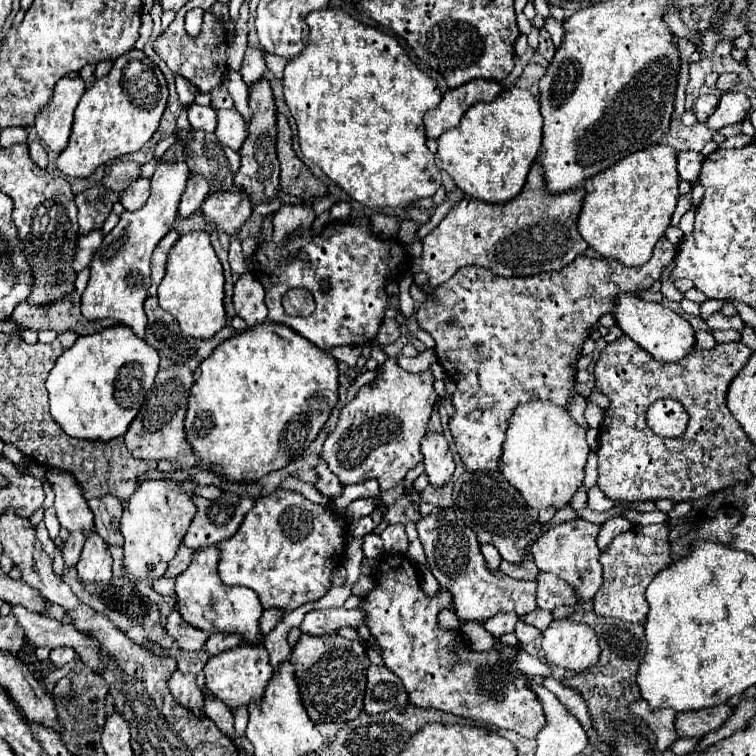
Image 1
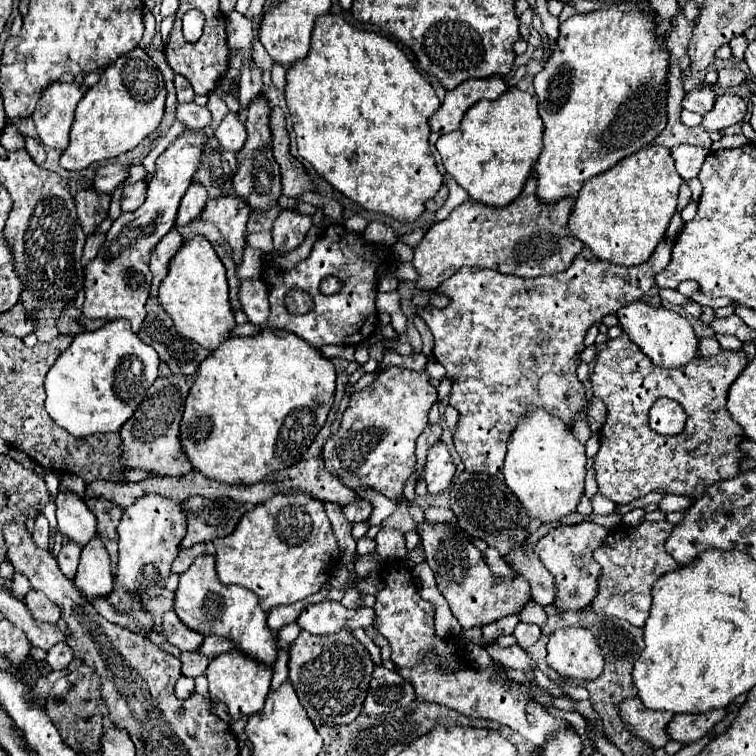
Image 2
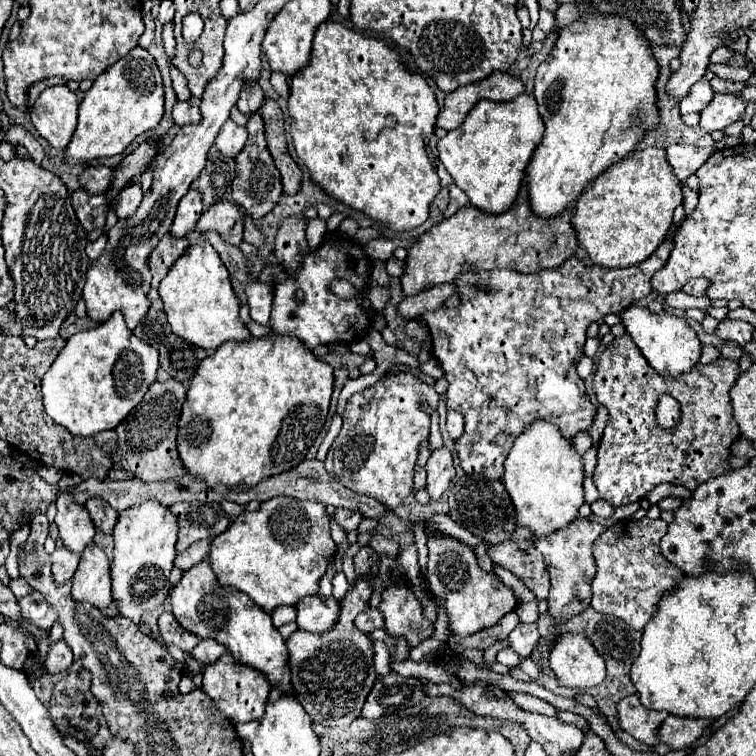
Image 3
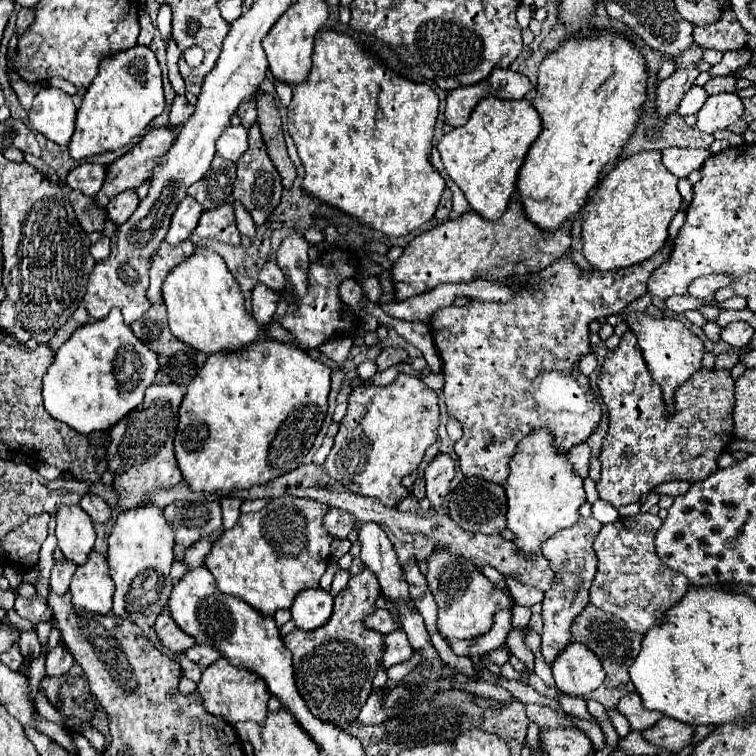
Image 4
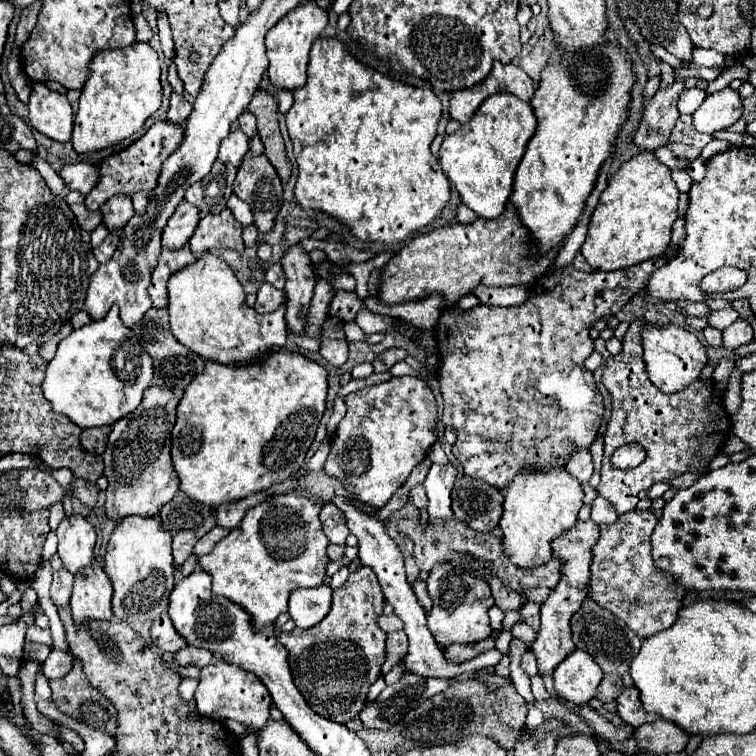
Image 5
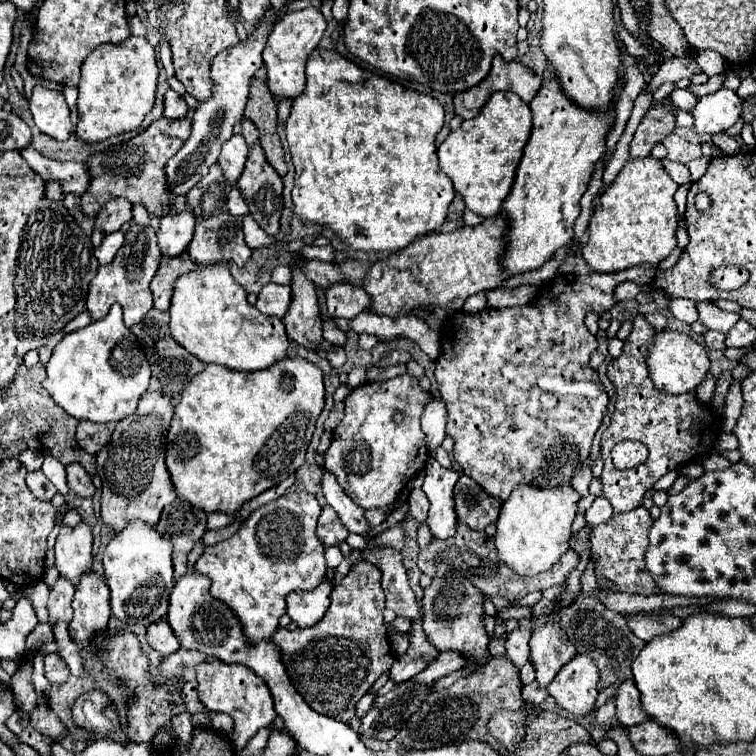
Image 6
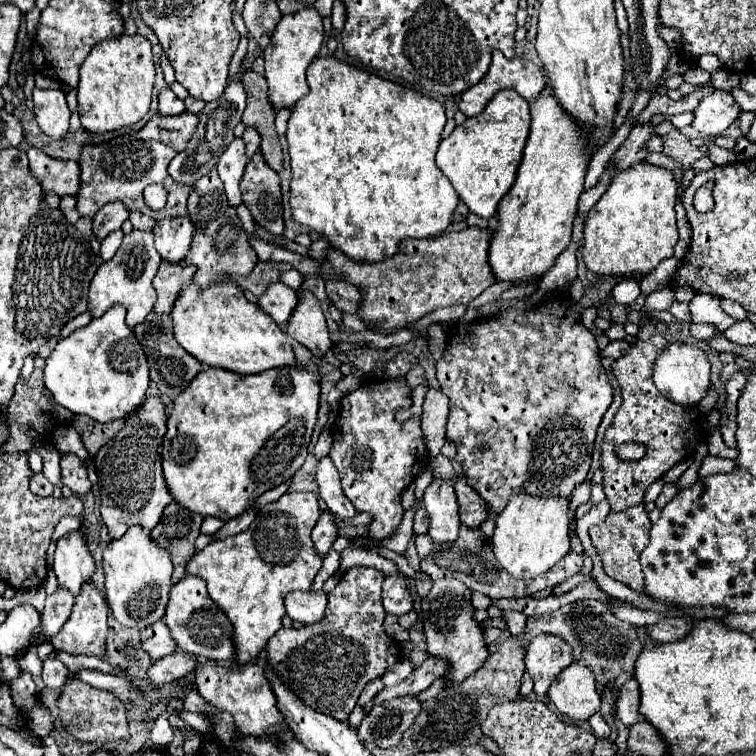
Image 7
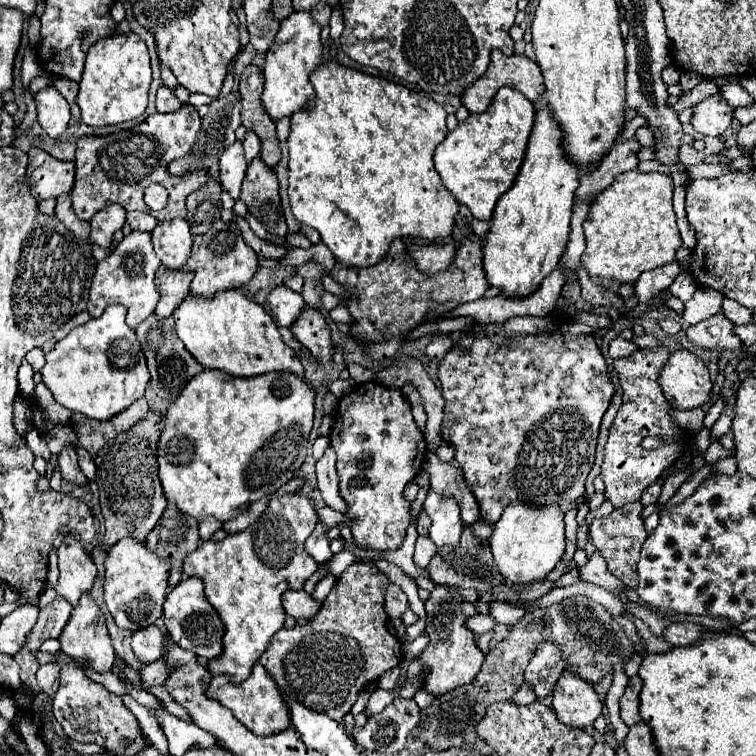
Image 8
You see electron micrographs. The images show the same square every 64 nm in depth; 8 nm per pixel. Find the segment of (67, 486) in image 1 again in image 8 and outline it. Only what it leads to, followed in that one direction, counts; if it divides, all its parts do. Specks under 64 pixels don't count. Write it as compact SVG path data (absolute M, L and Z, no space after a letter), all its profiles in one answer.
M68 536L58 548L58 570L60 578L54 586L58 598L68 600L78 606L80 598L88 594L96 580L96 566L92 558L84 552L76 536Z

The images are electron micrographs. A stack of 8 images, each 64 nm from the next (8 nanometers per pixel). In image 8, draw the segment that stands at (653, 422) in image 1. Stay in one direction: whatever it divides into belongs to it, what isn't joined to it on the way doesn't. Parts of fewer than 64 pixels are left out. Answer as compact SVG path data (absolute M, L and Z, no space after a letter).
M674 352L660 372L660 386L674 408L694 410L710 402L712 380L708 368L692 352Z

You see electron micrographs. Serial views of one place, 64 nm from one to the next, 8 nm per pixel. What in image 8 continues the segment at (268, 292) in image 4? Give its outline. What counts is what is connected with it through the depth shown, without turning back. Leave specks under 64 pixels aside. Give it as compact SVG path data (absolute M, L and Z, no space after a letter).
M276 286L270 292L268 302L270 302L276 322L284 328L290 328L298 320L298 316L302 314L302 310L306 308L304 298L286 286Z

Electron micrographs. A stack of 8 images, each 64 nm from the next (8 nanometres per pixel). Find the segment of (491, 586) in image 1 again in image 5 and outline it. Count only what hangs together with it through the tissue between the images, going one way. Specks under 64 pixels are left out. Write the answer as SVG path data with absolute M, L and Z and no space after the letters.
M440 566L430 572L426 584L428 596L432 598L432 610L426 616L428 630L434 634L440 648L450 644L476 644L492 634L488 608L494 604L494 600L486 582L472 578L468 572L454 572L452 566Z

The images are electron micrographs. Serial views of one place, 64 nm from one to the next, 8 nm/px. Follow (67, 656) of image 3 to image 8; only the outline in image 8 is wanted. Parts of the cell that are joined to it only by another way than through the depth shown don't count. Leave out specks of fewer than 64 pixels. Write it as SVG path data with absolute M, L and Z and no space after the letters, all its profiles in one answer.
M44 664L40 666L40 670L36 672L36 680L38 680L38 688L40 692L48 694L50 698L56 694L58 690L58 666L56 664Z

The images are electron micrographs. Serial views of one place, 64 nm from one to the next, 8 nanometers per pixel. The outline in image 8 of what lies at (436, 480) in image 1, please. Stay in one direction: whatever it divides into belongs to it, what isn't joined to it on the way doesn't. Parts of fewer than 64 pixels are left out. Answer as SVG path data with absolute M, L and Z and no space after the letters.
M434 490L428 492L424 500L424 510L432 520L430 526L430 540L442 548L442 546L458 546L460 534L462 534L462 518L460 508L454 498L442 498Z

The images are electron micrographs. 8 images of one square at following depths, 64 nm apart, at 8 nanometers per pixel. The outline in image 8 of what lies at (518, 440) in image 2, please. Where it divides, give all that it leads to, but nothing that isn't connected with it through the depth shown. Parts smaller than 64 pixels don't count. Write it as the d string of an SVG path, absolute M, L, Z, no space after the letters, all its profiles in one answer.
M514 502L504 510L498 524L494 524L494 532L488 542L494 554L494 562L508 584L538 582L546 578L546 574L550 574L550 570L560 562L566 546L562 516L564 514L558 510L558 506L532 508L520 502Z

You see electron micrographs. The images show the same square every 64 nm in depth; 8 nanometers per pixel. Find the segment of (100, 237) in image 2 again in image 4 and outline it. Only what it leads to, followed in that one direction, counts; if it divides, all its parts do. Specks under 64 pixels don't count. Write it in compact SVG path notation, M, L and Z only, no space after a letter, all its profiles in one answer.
M104 236L104 238L100 238L96 244L92 244L92 246L90 246L90 254L94 256L96 262L106 260L106 258L110 256L110 238Z

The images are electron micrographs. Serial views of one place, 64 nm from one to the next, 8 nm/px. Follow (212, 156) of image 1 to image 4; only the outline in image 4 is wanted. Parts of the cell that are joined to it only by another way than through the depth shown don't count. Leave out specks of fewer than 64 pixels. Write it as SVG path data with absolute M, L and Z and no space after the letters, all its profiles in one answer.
M216 154L210 166L210 174L206 174L202 182L196 182L194 186L190 186L188 196L200 202L204 210L218 208L226 204L226 188L230 190L234 176L236 176L236 164Z

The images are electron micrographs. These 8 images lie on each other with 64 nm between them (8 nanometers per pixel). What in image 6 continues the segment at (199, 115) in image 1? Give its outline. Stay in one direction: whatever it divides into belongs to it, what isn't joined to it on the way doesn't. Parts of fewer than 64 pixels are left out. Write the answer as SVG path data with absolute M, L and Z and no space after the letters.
M168 88L168 92L164 94L164 116L166 118L184 118L186 114L188 114L188 106L184 98Z

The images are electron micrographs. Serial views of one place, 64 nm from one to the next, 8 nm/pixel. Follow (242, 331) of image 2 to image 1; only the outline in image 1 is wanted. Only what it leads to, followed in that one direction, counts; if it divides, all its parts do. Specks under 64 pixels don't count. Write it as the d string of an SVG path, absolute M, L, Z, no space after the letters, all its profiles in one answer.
M152 296L152 298L146 300L144 310L146 310L146 314L148 314L148 326L146 326L144 342L146 342L148 346L156 348L162 356L170 358L170 360L174 362L174 366L186 366L186 368L190 368L192 372L196 372L196 368L200 366L200 362L212 354L214 346L218 346L218 344L224 342L226 338L230 338L239 333L239 331L233 329L232 326L228 326L228 328L220 330L220 332L216 334L216 338L212 338L212 340L204 340L204 342L202 342L202 340L194 340L194 338L184 336L184 334L180 332L180 328L178 328L178 322L176 322L166 310L160 308L156 296Z

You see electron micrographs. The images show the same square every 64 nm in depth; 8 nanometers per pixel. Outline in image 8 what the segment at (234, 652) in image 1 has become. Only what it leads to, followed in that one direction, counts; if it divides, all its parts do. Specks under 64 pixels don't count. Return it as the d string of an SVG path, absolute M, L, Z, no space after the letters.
M256 664L252 668L252 674L248 680L244 680L240 686L230 684L228 676L214 676L210 680L210 688L206 690L208 696L216 698L218 702L222 702L222 706L230 708L234 712L234 716L246 726L250 728L254 734L258 736L266 736L266 734L276 734L278 730L286 730L292 726L292 718L288 712L288 704L284 700L284 696L280 694L276 682L270 678L270 674L266 674L266 670Z

